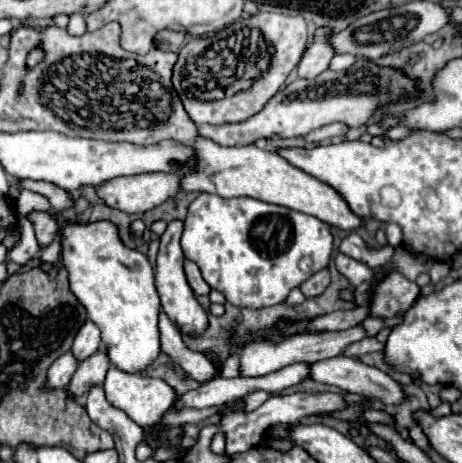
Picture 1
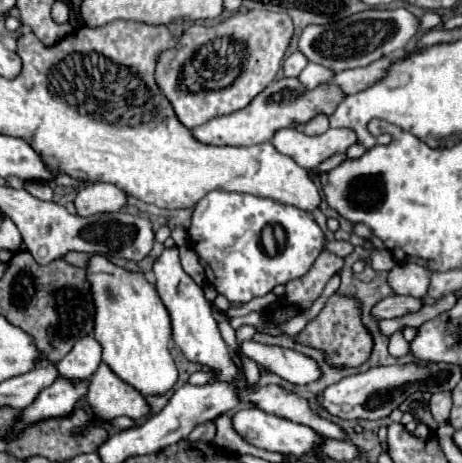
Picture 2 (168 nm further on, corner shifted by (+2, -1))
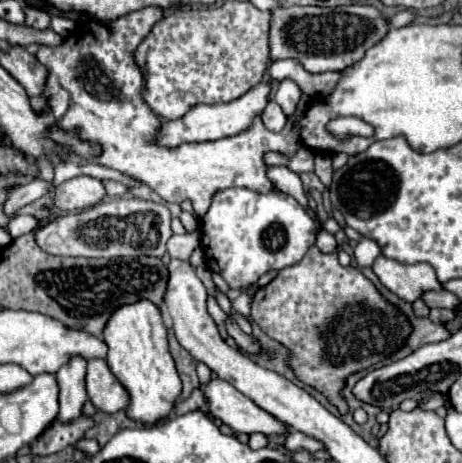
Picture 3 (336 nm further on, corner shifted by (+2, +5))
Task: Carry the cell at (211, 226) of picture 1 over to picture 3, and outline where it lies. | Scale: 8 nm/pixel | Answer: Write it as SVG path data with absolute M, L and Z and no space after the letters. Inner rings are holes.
M224 189L216 191L210 203L210 209L200 219L202 227L202 251L206 257L206 265L220 273L230 289L248 289L268 271L280 271L288 265L296 265L302 261L306 251L316 243L316 223L304 211L304 207L290 195L274 191L274 193L254 193L250 189Z

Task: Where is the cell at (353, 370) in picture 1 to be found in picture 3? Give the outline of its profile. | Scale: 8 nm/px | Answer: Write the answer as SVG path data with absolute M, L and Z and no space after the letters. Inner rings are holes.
M232 319L226 321L226 329L228 329L228 335L236 341L236 345L238 345L242 351L246 351L246 353L250 353L250 355L262 353L262 351L260 351L260 343L258 343L252 335L246 335Z

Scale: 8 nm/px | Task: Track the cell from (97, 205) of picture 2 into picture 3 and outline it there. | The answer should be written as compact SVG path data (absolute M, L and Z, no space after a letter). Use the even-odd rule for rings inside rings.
M74 177L56 187L56 201L54 207L62 211L76 211L86 209L106 199L106 187L102 181L94 177Z

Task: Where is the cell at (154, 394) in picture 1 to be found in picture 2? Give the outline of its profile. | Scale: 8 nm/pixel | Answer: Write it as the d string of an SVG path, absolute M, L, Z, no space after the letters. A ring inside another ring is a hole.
M100 363L92 375L86 391L86 401L92 407L94 415L100 419L114 419L120 415L140 419L150 411L146 399L134 387L116 377L106 363Z

